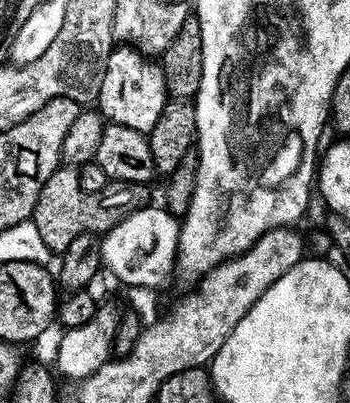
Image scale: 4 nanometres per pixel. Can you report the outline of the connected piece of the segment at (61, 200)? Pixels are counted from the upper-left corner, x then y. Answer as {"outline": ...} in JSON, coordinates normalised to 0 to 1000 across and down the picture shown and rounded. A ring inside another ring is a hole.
{"outline":[[[171,412],[126,452],[109,484],[109,509],[97,514],[94,548],[109,583],[146,628],[171,630],[194,620],[211,593],[249,581],[300,581],[326,568],[354,541],[397,526],[431,504],[431,469],[414,457],[306,454],[297,471],[243,476],[229,471],[223,419]]]}

